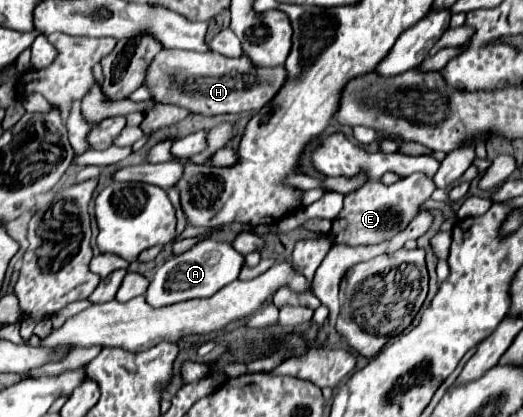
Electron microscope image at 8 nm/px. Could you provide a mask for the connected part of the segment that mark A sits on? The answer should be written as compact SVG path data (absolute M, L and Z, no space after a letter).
M205 239L195 247L191 247L189 251L171 257L169 261L165 261L163 267L157 269L155 277L151 279L145 291L145 301L149 301L151 307L167 307L169 303L181 303L185 299L209 297L239 277L243 261L245 257L237 253L229 243Z

